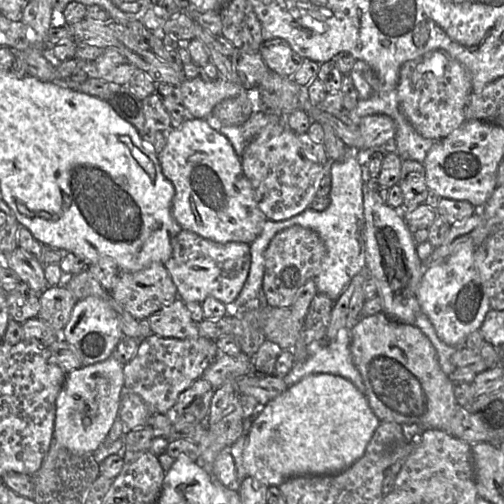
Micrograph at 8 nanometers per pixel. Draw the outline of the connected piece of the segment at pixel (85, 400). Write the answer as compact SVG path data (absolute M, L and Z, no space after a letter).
M112 354L106 360L83 365L66 374L56 399L54 438L75 453L94 453L104 442L118 417L125 379L121 364Z

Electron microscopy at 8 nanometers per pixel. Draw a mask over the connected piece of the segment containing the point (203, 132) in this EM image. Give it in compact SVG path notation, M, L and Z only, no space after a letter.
M187 117L177 128L166 133L166 143L159 154L163 175L173 184L172 215L183 230L217 243L251 244L260 234L266 218L258 204L250 181L245 176L240 157L226 136L210 126L206 119Z

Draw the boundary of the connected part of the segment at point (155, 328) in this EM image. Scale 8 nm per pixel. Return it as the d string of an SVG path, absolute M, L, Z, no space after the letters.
M176 298L148 318L154 335L178 339L198 339L196 323L181 298Z

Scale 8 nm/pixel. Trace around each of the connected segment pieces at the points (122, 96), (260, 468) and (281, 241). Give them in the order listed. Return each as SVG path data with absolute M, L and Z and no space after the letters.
M128 84L118 86L118 90L106 101L120 117L133 125L142 137L148 132L145 127L142 100L131 91Z
M330 373L307 375L254 417L243 453L244 466L248 476L268 487L297 476L338 474L363 456L379 424L366 395L350 380Z
M294 225L278 232L265 252L262 290L267 305L278 308L290 307L300 287L320 273L325 253L323 240L317 232L311 229Z

